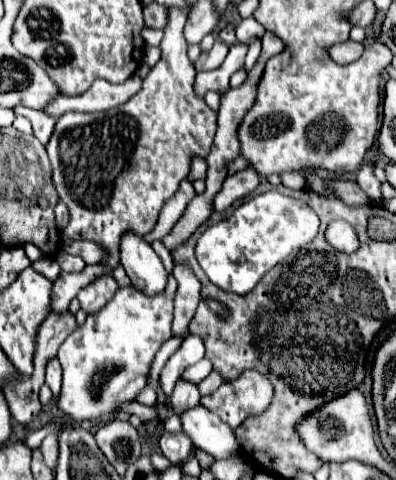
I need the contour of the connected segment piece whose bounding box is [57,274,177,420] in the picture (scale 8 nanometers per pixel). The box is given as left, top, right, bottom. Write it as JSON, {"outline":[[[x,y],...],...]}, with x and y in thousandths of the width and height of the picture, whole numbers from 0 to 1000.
{"outline":[[[437,571],[427,575],[427,588],[412,604],[412,613],[376,617],[336,596],[301,600],[280,629],[250,654],[220,658],[215,675],[199,679],[184,696],[169,700],[169,708],[149,721],[149,754],[159,763],[159,813],[144,835],[149,852],[189,875],[250,873],[273,869],[285,850],[306,838],[341,833],[341,825],[366,808],[371,800],[371,775],[376,763],[407,725],[417,708],[432,704],[432,663],[437,663],[437,621],[447,604],[447,583]]]}

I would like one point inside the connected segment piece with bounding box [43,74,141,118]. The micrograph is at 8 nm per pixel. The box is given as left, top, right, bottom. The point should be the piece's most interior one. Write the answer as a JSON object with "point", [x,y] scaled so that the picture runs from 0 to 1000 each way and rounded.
{"point":[258,198]}

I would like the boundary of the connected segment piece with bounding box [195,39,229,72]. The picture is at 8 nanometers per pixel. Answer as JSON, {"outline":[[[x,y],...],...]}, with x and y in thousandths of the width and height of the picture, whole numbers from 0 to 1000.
{"outline":[[[553,81],[543,85],[538,92],[538,100],[528,104],[528,113],[523,108],[513,108],[508,117],[503,117],[503,125],[492,129],[492,142],[497,142],[497,150],[508,150],[508,146],[538,146],[538,142],[548,142],[548,138],[558,138],[558,129],[568,125],[568,117],[573,117],[573,104],[578,104],[578,96]]]}

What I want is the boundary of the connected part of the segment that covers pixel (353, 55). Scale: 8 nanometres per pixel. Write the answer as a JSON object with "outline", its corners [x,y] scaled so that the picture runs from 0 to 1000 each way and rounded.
{"outline":[[[876,83],[866,92],[841,92],[826,100],[826,113],[851,129],[851,133],[886,133],[891,125],[902,125],[917,108],[917,92],[912,88],[891,88]]]}

